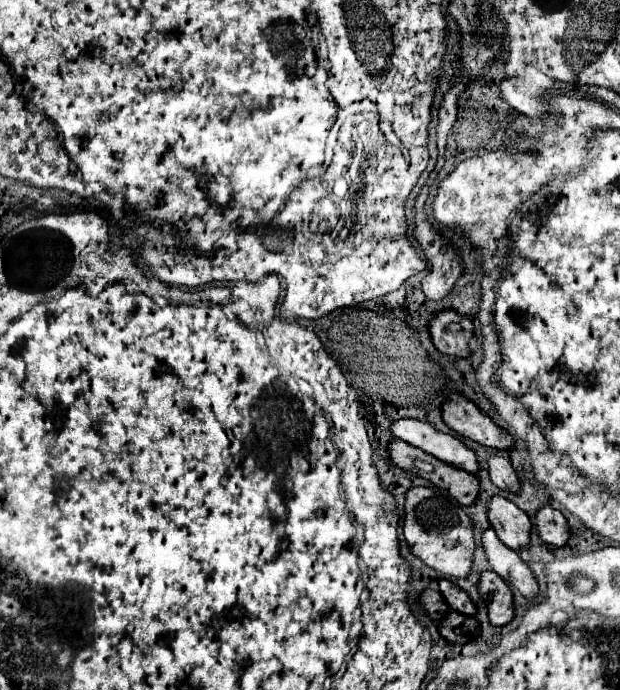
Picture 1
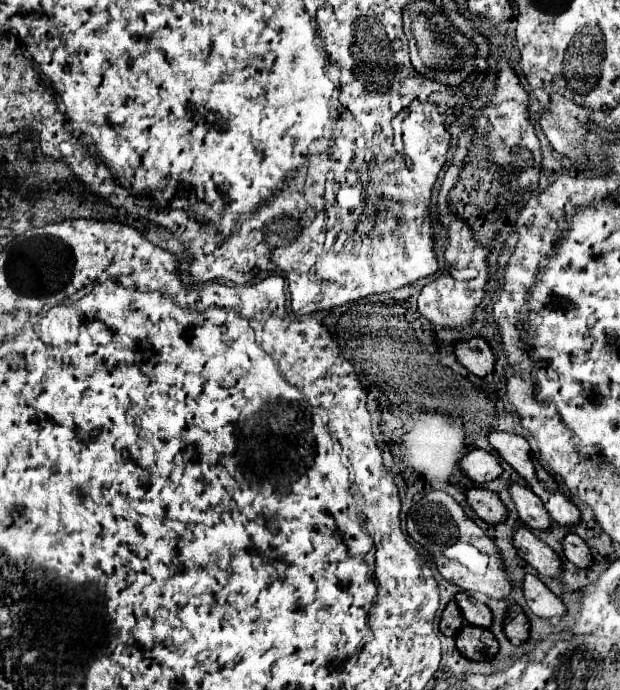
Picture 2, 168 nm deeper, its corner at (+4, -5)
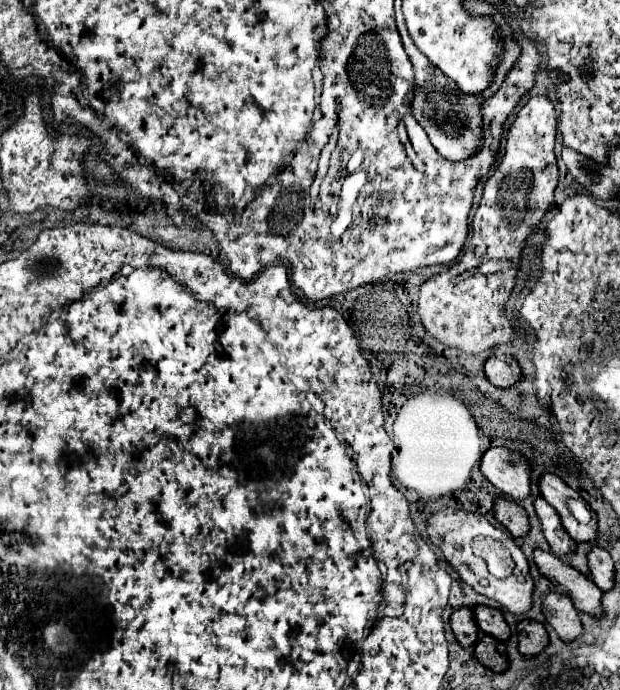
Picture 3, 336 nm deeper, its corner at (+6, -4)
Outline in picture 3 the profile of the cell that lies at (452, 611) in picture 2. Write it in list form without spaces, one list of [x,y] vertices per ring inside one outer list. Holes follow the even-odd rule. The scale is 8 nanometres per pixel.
[[[460,607],[452,613],[450,617],[450,625],[452,625],[452,631],[458,639],[458,643],[464,647],[464,649],[472,649],[478,639],[480,639],[480,629],[476,625],[476,619],[474,619],[474,611],[470,607]]]

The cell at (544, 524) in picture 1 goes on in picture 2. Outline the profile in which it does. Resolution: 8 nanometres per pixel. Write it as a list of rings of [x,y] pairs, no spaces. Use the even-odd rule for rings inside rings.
[[[566,534],[566,536],[562,538],[562,550],[564,550],[564,556],[566,556],[572,564],[576,564],[576,566],[580,566],[580,568],[590,566],[590,562],[592,562],[588,546],[586,546],[584,540],[582,540],[580,536],[576,536],[576,534]]]

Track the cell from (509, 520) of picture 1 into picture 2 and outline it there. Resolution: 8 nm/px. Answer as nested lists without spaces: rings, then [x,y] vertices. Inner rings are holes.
[[[518,526],[514,536],[512,536],[512,546],[516,548],[518,556],[522,560],[526,560],[530,566],[534,566],[538,570],[538,574],[542,576],[552,576],[556,578],[562,564],[556,556],[556,552],[546,546],[540,538],[536,538],[526,526]]]

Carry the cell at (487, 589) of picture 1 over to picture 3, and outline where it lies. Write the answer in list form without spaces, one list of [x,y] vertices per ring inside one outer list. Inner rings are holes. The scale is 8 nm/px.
[[[522,621],[518,625],[518,639],[520,639],[520,653],[526,657],[540,655],[544,647],[550,643],[544,625],[532,621]]]

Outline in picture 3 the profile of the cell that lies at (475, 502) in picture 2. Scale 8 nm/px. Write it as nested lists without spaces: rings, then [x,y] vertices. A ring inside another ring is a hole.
[[[498,499],[494,505],[494,513],[498,523],[502,523],[512,537],[524,537],[530,531],[530,523],[528,523],[528,513],[516,505],[514,501],[508,499]]]

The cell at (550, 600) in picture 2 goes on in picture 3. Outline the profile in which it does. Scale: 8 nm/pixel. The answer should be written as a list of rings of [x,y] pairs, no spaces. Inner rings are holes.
[[[548,593],[544,597],[544,611],[548,623],[556,629],[558,637],[564,643],[572,643],[576,637],[584,633],[582,621],[570,601],[570,597],[560,595],[560,593]]]

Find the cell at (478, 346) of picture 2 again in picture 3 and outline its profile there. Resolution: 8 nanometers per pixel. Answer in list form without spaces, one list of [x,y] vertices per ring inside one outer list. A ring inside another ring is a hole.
[[[508,355],[508,361],[506,361],[506,359],[490,357],[490,359],[486,361],[486,367],[484,367],[484,369],[486,369],[488,381],[490,381],[492,385],[496,385],[496,387],[508,389],[508,387],[516,385],[516,383],[522,379],[522,369],[520,369],[518,361],[516,361],[512,355]]]

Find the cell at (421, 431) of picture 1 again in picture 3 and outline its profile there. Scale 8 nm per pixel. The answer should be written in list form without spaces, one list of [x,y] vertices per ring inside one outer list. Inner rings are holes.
[[[492,447],[482,457],[484,477],[510,499],[526,499],[530,495],[532,463],[508,447]]]

